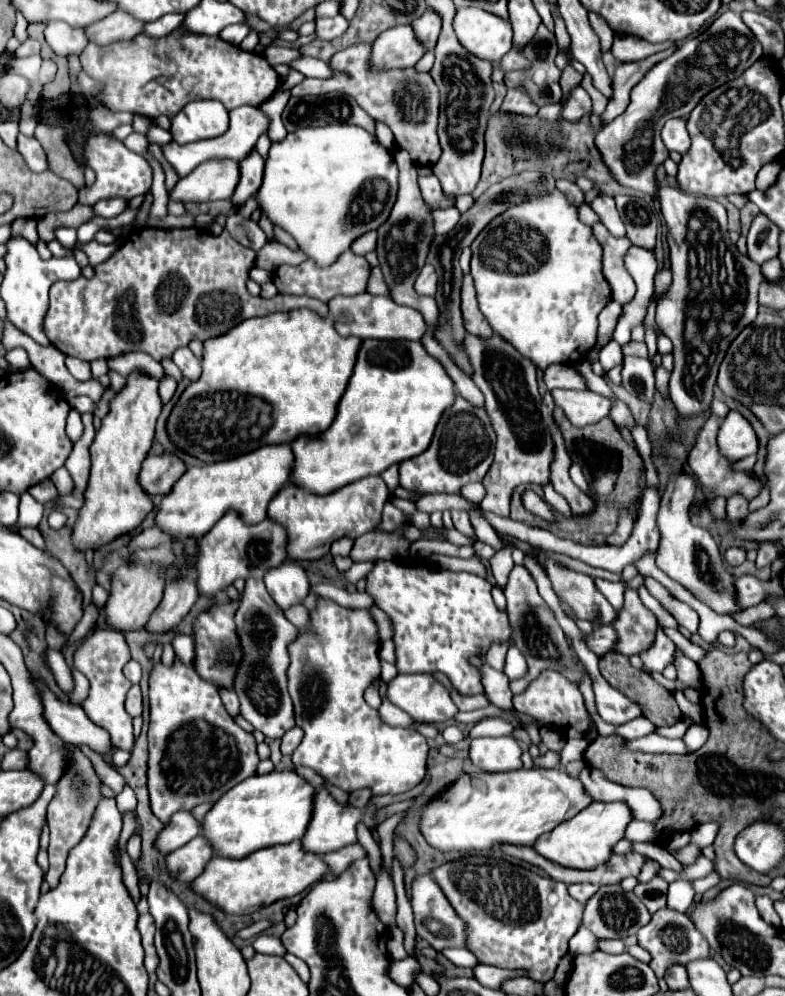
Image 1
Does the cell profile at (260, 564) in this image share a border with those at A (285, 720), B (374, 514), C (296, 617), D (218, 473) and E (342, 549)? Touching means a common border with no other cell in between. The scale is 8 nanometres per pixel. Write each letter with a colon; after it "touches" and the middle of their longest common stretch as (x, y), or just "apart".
A: touches (253, 577)
B: touches (286, 533)
C: apart
D: touches (240, 517)
E: apart

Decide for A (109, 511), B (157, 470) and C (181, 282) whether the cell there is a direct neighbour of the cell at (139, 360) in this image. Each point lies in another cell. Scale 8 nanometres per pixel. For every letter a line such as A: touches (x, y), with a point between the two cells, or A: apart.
A: touches (143, 374)
B: apart
C: touches (136, 351)

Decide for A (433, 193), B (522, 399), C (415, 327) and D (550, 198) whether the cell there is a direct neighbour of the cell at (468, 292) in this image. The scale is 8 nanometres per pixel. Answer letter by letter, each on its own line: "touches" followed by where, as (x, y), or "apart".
A: apart
B: touches (479, 337)
C: apart
D: touches (478, 304)

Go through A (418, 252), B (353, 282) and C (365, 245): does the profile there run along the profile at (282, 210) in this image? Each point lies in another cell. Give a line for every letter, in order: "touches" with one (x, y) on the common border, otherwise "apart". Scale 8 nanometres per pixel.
A: touches (397, 189)
B: touches (331, 263)
C: touches (361, 234)

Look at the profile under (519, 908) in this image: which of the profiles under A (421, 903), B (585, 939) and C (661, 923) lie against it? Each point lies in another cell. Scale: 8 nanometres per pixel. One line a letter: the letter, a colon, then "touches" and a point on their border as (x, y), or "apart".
A: touches (451, 906)
B: touches (572, 936)
C: apart

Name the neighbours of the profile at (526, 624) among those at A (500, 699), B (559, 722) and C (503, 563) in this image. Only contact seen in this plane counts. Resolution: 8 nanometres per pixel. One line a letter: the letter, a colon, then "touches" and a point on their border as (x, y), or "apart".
A: touches (509, 687)
B: touches (552, 671)
C: touches (507, 576)

